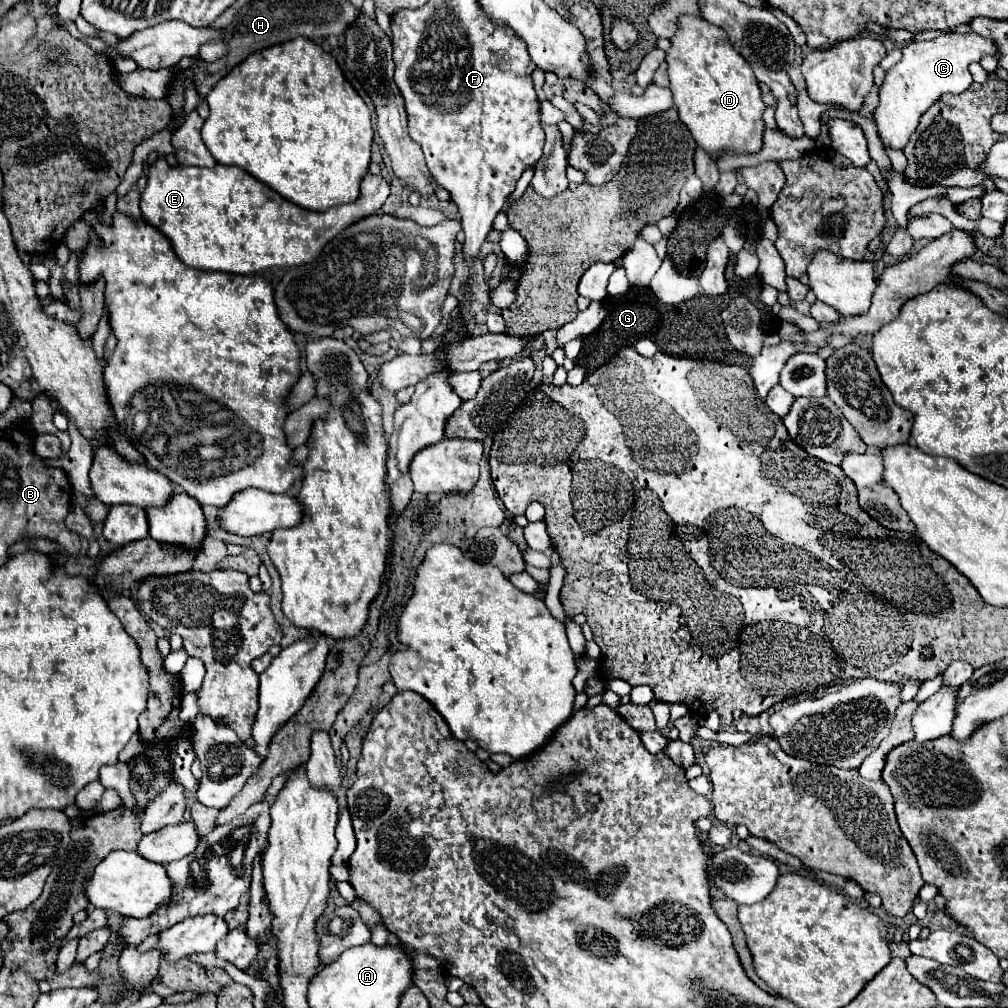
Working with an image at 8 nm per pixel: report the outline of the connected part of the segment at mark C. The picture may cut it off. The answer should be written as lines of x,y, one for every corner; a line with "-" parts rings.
943,32
939,38
929,42
909,42
903,46
903,58
893,68
887,70
885,80
879,88
879,104
873,112
877,134
885,150
903,150
909,136
915,132
921,114
935,104
943,94
959,94
971,84
971,74
967,66
979,62
981,56
995,56
995,46
991,40
979,34
955,34

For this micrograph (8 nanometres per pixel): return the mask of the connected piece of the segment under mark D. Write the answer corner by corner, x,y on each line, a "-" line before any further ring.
689,16
679,18
679,28
671,38
673,48
667,52
669,64
669,80
673,102
679,110
679,118
689,128
697,146
701,146
707,154
723,156
723,154
757,154
763,146
763,110
765,104
761,100
761,90
755,74
751,74
751,66
747,60
731,48
731,40
725,30
719,30
715,24
709,24
703,18

